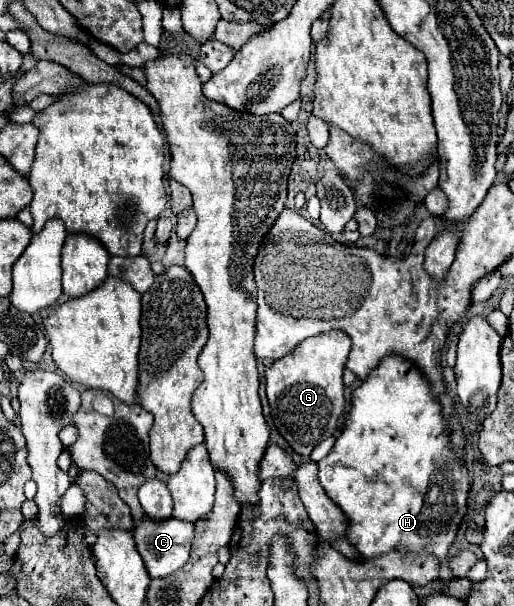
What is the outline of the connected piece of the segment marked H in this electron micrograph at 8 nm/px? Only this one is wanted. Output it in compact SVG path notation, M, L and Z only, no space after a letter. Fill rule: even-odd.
M386 356L380 362L380 366L354 390L354 394L352 394L352 408L350 408L350 412L346 416L344 430L342 430L340 438L336 440L334 448L330 450L330 454L318 462L318 468L320 468L320 484L322 484L322 488L326 490L330 500L346 516L346 522L348 522L346 524L346 538L356 548L356 552L360 554L360 558L364 562L372 560L376 556L382 556L386 552L392 552L392 550L398 550L398 552L404 552L404 554L406 552L432 554L432 556L438 558L440 564L448 558L448 548L454 542L456 532L458 532L458 528L460 528L460 524L462 524L462 520L466 516L466 498L468 498L468 490L470 490L470 476L468 476L466 464L462 464L454 456L450 446L448 446L448 428L444 426L444 420L442 420L442 414L440 414L440 406L438 406L436 398L430 392L428 380L412 364L408 364L404 358L400 358L400 356Z

